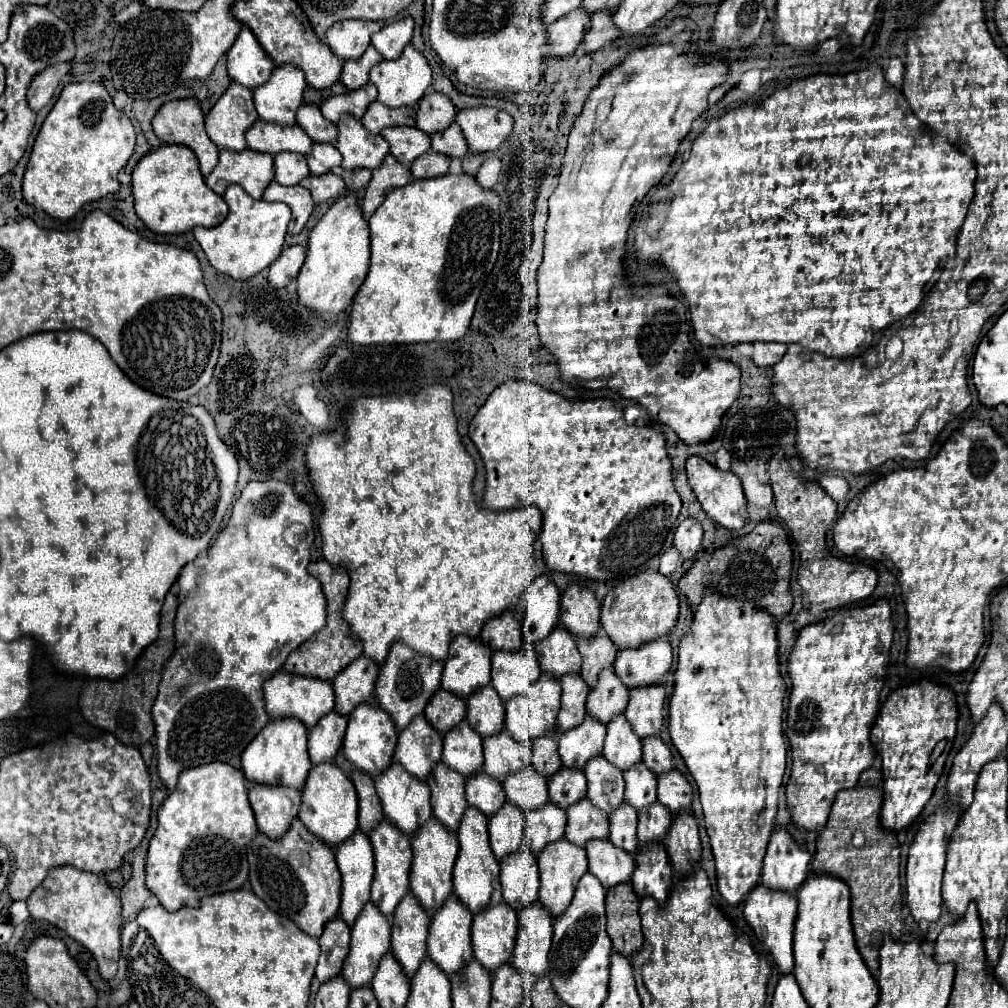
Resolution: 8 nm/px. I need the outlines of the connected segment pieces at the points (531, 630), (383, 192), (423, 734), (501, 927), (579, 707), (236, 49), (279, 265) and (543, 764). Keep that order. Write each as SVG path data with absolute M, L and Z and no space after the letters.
M545 574L535 576L521 595L525 602L522 632L526 642L537 642L551 634L559 618L559 590Z
M387 154L381 166L373 170L373 178L365 188L365 198L361 202L365 218L369 218L383 204L389 190L405 186L409 180L411 180L411 170L399 164L391 154Z
M423 714L415 716L411 724L399 732L393 758L413 776L425 780L435 762L441 760L443 738L441 734L425 720Z
M507 904L489 906L473 918L471 938L473 956L487 968L495 970L511 960L517 936L517 912Z
M579 674L563 676L561 686L563 686L563 696L561 696L561 710L557 714L557 724L559 732L567 732L583 722L589 688Z
M243 26L235 44L227 52L227 68L231 80L253 90L269 80L275 64L251 32L251 28Z
M287 246L281 252L281 256L269 266L271 286L275 286L275 288L287 286L293 280L293 276L299 274L303 262L305 262L305 248L303 246Z
M557 734L551 736L541 736L541 740L533 742L533 766L545 776L553 776L561 768L561 758L559 758L559 742Z

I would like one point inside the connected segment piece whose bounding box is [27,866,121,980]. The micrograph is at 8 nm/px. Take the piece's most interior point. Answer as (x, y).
(82, 904)

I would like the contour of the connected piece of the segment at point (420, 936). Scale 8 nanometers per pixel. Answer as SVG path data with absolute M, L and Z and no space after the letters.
M409 892L393 914L391 952L401 962L405 974L411 978L427 956L427 932L431 916Z

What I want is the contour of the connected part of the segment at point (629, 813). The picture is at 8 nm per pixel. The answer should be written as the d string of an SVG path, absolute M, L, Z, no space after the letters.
M623 802L619 808L615 808L615 812L609 814L609 840L627 852L635 852L637 848L635 824L637 824L635 808Z

